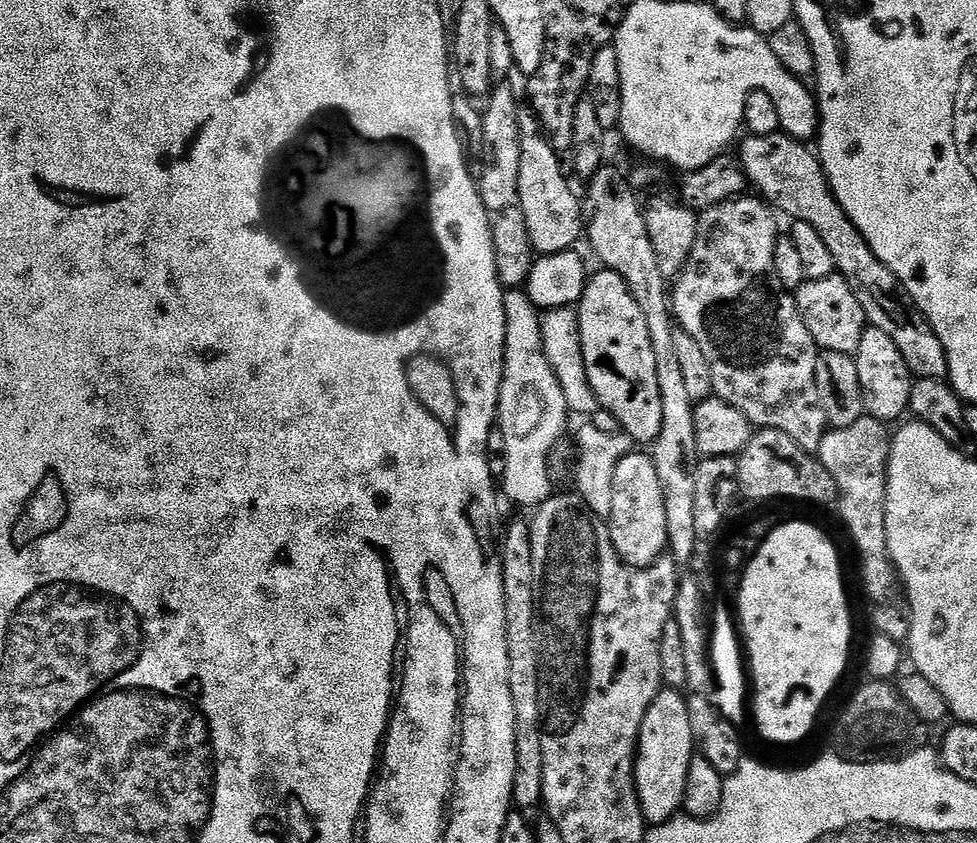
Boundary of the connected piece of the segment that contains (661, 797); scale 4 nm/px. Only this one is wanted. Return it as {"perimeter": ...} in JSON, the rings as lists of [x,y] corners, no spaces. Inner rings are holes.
{"perimeter":[[[668,688],[656,696],[644,717],[636,757],[635,782],[643,816],[651,827],[672,820],[685,805],[689,770],[696,756],[691,718],[687,699]]]}

